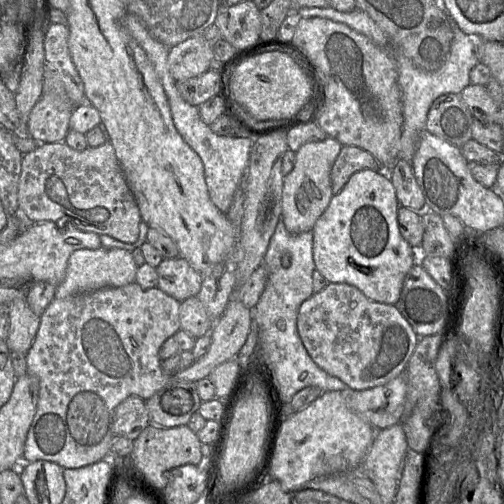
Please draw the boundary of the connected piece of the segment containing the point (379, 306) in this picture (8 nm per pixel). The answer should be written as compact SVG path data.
M328 283L324 289L303 301L298 310L297 330L311 359L354 390L383 385L404 373L419 339L395 305L372 301L347 283Z

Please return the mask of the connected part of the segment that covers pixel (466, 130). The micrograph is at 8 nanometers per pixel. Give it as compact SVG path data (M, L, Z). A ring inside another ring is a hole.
M461 93L438 97L431 105L426 130L446 142L461 147L472 139L474 116L463 101Z

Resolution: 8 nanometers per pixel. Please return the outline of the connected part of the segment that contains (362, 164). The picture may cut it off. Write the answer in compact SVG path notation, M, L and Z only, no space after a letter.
M342 146L331 168L331 187L333 195L339 193L349 178L363 169L384 171L375 157L356 146Z

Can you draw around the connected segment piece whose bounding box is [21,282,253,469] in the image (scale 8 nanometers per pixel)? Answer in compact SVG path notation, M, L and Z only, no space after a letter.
M133 282L123 287L106 287L95 291L54 299L40 316L40 326L27 358L27 374L39 380L36 413L30 425L22 464L39 460L51 461L62 468L81 468L109 459L112 446L115 408L127 397L135 395L147 400L169 381L197 382L207 378L220 364L235 358L247 343L252 328L253 310L237 299L230 299L224 313L210 331L208 352L176 374L164 373L159 357L163 343L180 329L178 300L157 287L143 289Z

